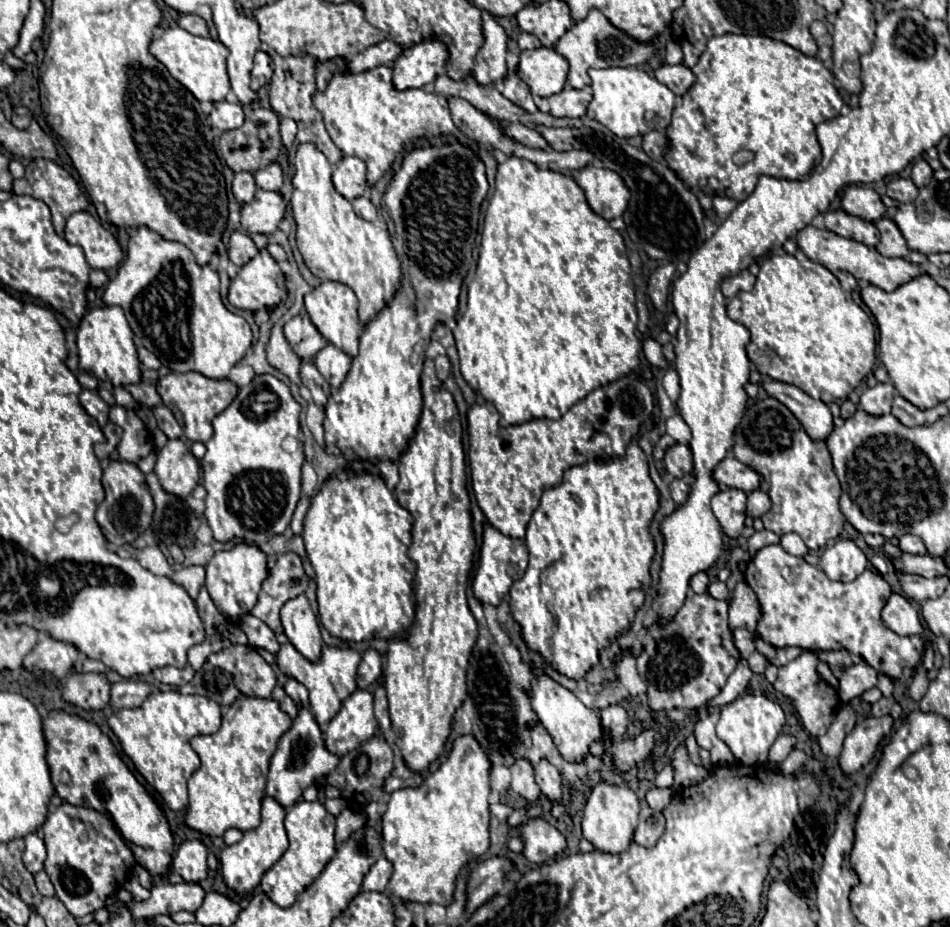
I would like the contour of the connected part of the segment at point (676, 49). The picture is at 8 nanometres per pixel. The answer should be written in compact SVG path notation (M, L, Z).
M668 42L668 46L666 46L666 62L668 64L682 64L682 60L684 60L682 48L676 42Z

